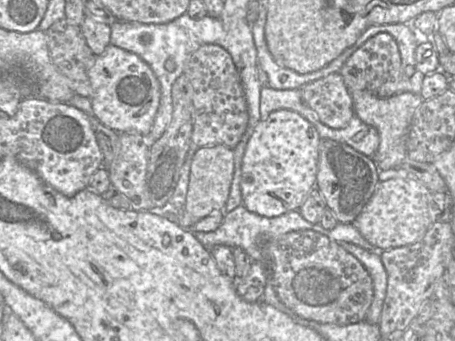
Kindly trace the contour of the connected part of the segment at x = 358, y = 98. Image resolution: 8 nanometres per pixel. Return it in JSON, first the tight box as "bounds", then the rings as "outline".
{"bounds":[351,90,422,171],"outline":[[[351,90],[354,115],[365,124],[374,127],[379,134],[379,146],[373,156],[378,171],[388,171],[397,168],[406,157],[406,137],[412,118],[417,108],[422,104],[420,95],[409,92],[398,93],[388,98],[379,98],[363,90]]]}

